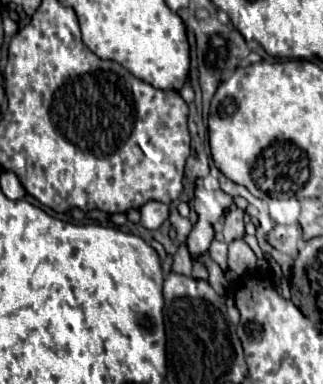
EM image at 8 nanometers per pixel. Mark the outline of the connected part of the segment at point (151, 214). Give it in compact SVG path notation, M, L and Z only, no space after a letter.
M148 201L142 209L140 209L140 223L146 229L158 229L168 217L170 217L170 205L160 203L160 201Z

